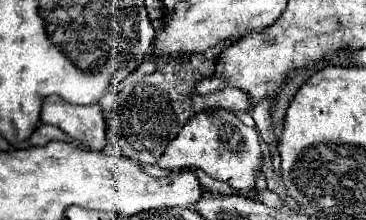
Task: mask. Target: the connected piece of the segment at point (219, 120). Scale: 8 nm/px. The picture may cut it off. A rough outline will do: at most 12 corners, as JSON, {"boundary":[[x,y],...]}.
{"boundary":[[224,108],[190,118],[158,160],[254,188],[256,128]]}

